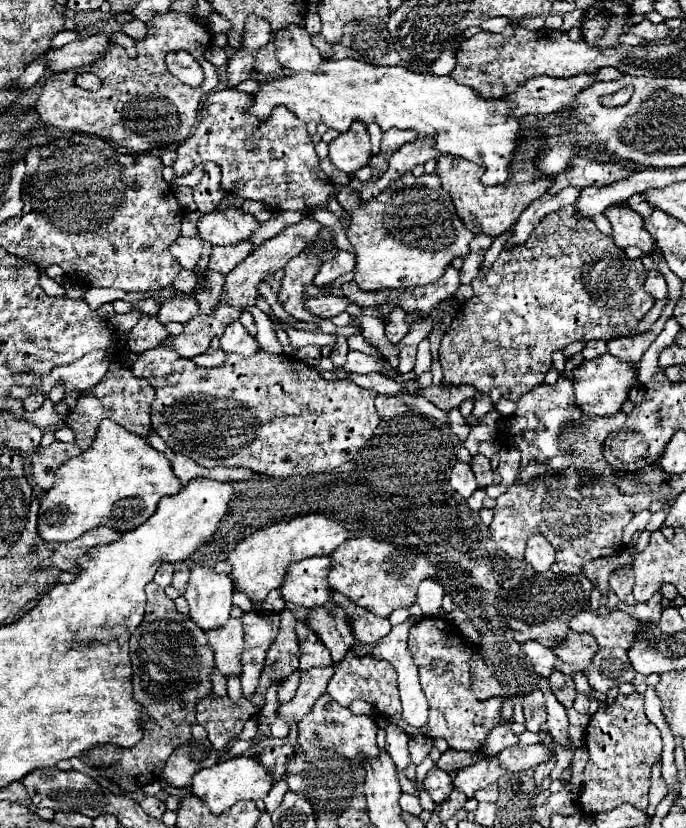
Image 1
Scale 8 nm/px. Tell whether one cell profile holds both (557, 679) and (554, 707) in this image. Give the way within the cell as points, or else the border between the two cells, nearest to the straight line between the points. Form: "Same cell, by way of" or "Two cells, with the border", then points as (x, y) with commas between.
Two cells, with the border (548, 678), (552, 693), (567, 709)

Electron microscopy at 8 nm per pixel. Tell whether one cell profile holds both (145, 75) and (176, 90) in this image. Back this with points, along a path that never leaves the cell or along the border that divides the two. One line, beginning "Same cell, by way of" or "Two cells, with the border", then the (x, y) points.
Same cell, by way of (157, 79), (161, 85)

